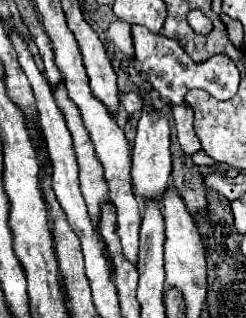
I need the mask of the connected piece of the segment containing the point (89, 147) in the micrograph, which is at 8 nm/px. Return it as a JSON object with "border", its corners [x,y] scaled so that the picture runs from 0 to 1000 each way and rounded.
{"border":[[[236,267],[220,286],[220,311],[236,343],[260,355],[268,368],[268,393],[293,418],[301,437],[301,475],[317,494],[317,519],[325,519],[325,588],[333,588],[333,613],[358,632],[358,664],[382,682],[382,695],[398,695],[407,682],[407,651],[415,632],[439,626],[439,582],[423,569],[423,538],[407,506],[382,487],[382,456],[366,443],[366,425],[350,412],[350,399],[333,393],[333,368],[309,343],[309,330],[276,311],[268,274]]]}

